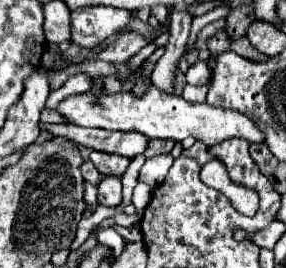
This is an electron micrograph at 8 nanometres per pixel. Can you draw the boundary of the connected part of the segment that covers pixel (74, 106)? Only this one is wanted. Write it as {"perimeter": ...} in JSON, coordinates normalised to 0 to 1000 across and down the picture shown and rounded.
{"perimeter":[[[517,299],[517,328],[497,358],[469,358],[462,343],[406,343],[371,351],[364,321],[350,328],[350,351],[329,351],[315,328],[308,343],[231,358],[203,396],[203,425],[224,433],[231,455],[273,463],[273,470],[329,470],[329,478],[371,478],[371,485],[434,485],[434,493],[497,493],[510,515],[601,515],[608,530],[636,530],[657,507],[678,507],[685,522],[706,522],[727,545],[748,545],[776,522],[797,522],[811,507],[853,515],[867,530],[916,530],[923,500],[902,485],[902,470],[825,410],[783,410],[713,388],[664,388],[636,358],[615,351],[573,351]]]}

